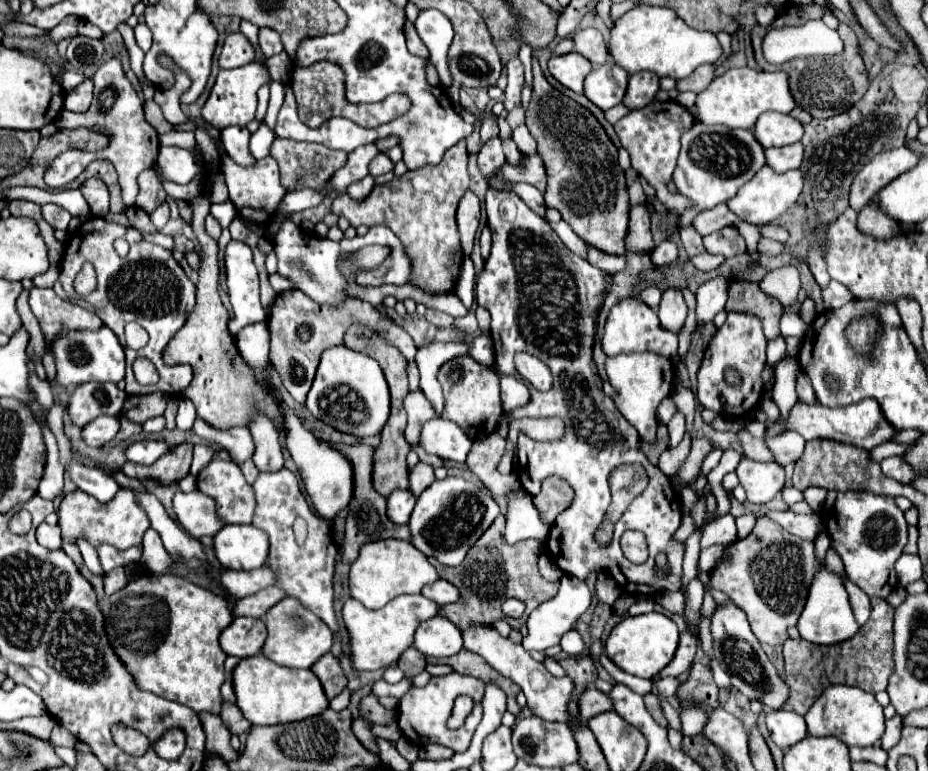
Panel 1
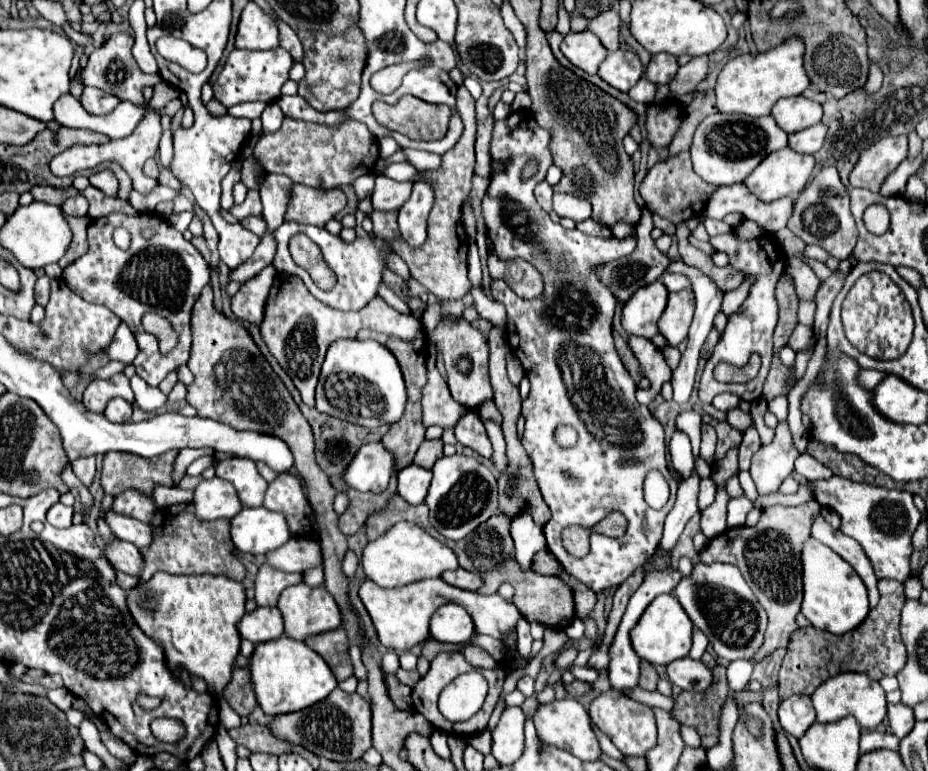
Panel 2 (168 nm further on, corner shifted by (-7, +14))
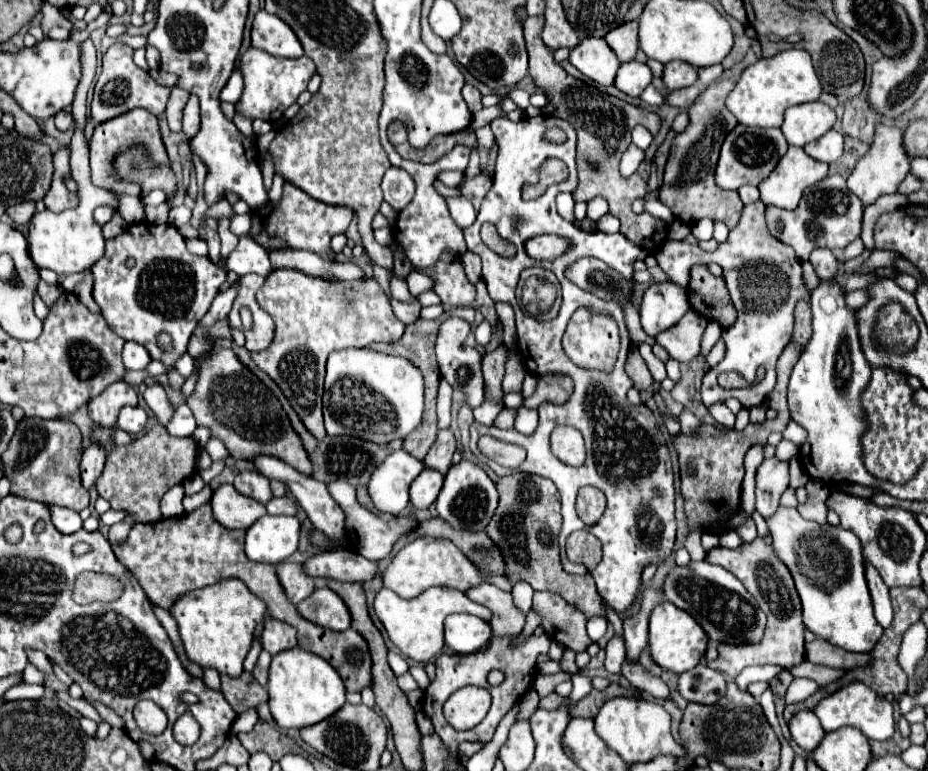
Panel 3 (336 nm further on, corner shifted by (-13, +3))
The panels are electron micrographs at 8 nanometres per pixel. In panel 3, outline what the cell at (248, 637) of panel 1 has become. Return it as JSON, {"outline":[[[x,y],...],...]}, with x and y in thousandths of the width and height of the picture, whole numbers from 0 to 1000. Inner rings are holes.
{"outline":[[[288,803],[283,821],[281,821],[281,837],[286,844],[290,844],[292,850],[298,850],[311,839],[320,837],[318,829],[318,816],[309,808],[296,805],[296,803]]]}

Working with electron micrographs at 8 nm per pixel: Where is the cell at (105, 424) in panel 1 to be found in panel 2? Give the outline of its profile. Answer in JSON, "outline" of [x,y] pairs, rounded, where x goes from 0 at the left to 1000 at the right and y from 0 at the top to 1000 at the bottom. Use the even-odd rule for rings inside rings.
{"outline":[[[122,516],[113,529],[113,540],[120,547],[139,547],[141,537],[143,537],[143,524],[139,524],[137,519],[128,519],[128,516]]]}

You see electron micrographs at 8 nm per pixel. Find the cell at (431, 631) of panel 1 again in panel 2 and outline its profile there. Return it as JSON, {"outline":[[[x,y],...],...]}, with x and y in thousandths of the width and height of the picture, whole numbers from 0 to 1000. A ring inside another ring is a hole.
{"outline":[[[477,783],[464,802],[464,825],[477,835],[499,835],[512,822],[505,794],[495,783]]]}

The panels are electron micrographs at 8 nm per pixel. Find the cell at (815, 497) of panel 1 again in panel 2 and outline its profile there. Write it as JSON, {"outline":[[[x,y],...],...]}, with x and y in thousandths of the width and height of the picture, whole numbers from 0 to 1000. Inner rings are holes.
{"outline":[[[865,586],[865,589],[859,594],[857,610],[859,610],[865,620],[870,620],[870,623],[891,623],[891,620],[898,617],[898,612],[895,612],[889,602],[885,602],[883,597],[874,594],[870,586]]]}

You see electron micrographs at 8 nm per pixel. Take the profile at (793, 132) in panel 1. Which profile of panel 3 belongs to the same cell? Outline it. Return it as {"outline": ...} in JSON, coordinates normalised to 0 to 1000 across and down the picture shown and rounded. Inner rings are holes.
{"outline":[[[876,131],[850,139],[846,144],[842,170],[850,183],[850,188],[865,191],[867,185],[874,185],[876,180],[889,175],[898,162],[900,162],[900,144],[885,131]]]}

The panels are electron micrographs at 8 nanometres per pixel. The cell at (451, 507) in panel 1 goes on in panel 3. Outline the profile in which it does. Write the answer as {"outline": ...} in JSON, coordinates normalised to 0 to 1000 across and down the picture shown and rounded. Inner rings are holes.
{"outline":[[[497,598],[492,603],[486,603],[480,624],[477,624],[477,634],[469,650],[471,665],[473,671],[484,678],[488,686],[495,689],[508,689],[508,691],[516,691],[523,689],[523,684],[527,681],[533,660],[536,660],[536,634],[533,626],[527,621],[527,616],[512,601],[508,598]]]}

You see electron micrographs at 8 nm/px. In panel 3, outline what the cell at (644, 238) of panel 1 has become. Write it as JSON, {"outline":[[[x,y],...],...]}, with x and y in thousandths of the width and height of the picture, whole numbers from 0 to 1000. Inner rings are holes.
{"outline":[[[775,102],[775,105],[768,105],[751,126],[751,131],[742,141],[745,160],[736,173],[727,178],[721,209],[717,214],[714,240],[710,243],[710,261],[717,263],[723,271],[723,276],[740,292],[749,292],[753,284],[764,281],[764,284],[779,287],[786,297],[790,297],[798,284],[801,261],[796,258],[796,250],[777,248],[768,232],[768,217],[773,214],[773,196],[777,193],[777,185],[786,173],[786,167],[794,162],[794,154],[781,139],[781,128],[788,115],[790,115],[788,105]]]}

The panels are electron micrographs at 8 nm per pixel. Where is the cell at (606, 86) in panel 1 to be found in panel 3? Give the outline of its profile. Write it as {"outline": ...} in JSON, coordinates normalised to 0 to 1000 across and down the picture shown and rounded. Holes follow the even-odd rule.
{"outline":[[[678,79],[667,87],[663,100],[663,113],[678,126],[689,126],[693,115],[702,108],[702,102],[704,102],[702,89],[695,82]]]}

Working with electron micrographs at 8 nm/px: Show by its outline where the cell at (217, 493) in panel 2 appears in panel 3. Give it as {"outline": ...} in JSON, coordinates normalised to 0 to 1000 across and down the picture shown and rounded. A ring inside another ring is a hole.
{"outline":[[[236,629],[227,645],[230,671],[245,686],[268,686],[273,676],[283,671],[286,655],[253,637],[251,629]]]}

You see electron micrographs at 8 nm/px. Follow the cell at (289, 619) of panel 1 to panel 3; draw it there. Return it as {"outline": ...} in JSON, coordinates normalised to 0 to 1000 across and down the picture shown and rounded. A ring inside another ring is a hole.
{"outline":[[[355,761],[339,764],[331,777],[320,782],[320,792],[327,803],[333,803],[348,816],[372,818],[378,813],[378,798],[370,777]]]}

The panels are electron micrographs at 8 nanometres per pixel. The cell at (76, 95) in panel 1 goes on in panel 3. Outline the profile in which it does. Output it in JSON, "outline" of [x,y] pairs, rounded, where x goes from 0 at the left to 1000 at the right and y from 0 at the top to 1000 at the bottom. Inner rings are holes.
{"outline":[[[141,141],[133,149],[126,149],[122,154],[115,154],[111,160],[107,160],[100,170],[100,178],[98,178],[98,237],[105,240],[105,243],[113,243],[113,245],[122,245],[126,250],[135,250],[135,253],[150,253],[152,245],[150,240],[143,240],[143,237],[133,237],[133,235],[126,235],[122,232],[120,227],[120,206],[124,204],[124,198],[130,193],[130,191],[139,191],[141,185],[156,185],[161,191],[161,198],[167,209],[173,209],[173,211],[180,211],[180,198],[178,198],[178,191],[173,185],[173,178],[171,178],[171,170],[169,170],[169,152],[163,149],[161,144],[156,141]]]}

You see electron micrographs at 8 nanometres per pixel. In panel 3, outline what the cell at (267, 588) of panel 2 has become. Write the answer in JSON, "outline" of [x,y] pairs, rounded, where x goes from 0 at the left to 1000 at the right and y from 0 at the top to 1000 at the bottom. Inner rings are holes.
{"outline":[[[301,730],[298,733],[298,748],[301,756],[309,772],[309,777],[320,785],[324,777],[333,774],[339,764],[337,751],[333,751],[327,741],[324,741],[324,730]]]}

